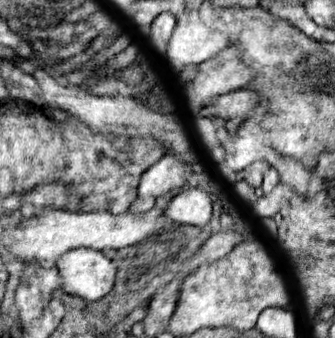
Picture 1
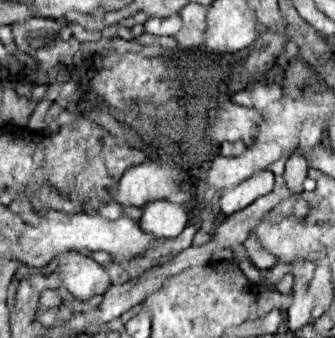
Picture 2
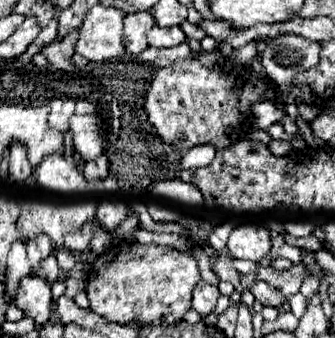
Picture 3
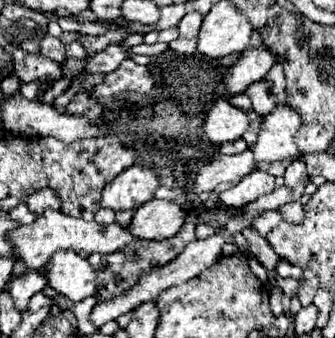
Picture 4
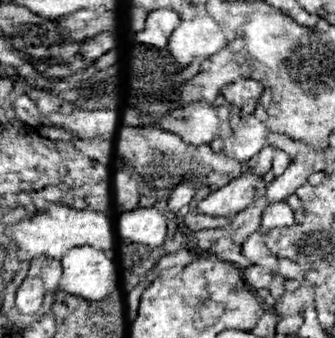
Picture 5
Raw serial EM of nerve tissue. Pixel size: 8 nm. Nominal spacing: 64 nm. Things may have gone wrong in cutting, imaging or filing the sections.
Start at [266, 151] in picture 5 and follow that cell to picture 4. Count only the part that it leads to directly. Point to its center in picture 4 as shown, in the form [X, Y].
[277, 169]

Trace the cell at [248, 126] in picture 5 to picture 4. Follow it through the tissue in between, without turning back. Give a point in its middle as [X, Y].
[277, 142]

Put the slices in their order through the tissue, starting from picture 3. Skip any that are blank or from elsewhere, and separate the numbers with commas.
3, 2, 4, 1, 5

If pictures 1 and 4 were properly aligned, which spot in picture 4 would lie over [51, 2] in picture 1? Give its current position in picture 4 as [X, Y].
[30, 12]

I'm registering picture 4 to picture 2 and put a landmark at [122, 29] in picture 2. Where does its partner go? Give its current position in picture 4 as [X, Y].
[118, 38]

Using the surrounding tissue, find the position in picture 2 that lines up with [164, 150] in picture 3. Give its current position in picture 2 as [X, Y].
[160, 133]

